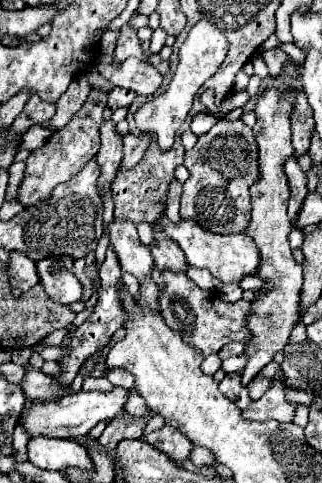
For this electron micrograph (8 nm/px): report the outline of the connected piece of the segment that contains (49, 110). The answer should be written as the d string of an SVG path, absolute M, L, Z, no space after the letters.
M33 94L25 104L25 112L35 124L43 124L55 116L55 102L45 102L37 94Z

